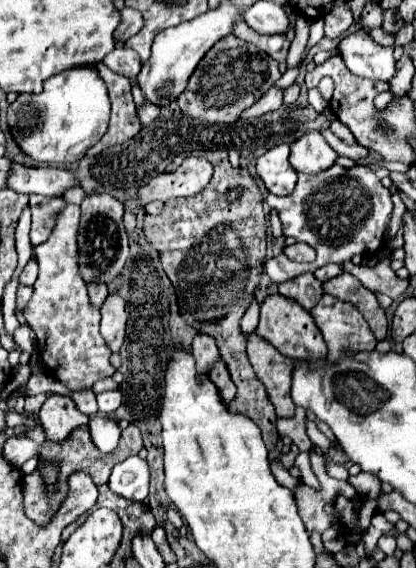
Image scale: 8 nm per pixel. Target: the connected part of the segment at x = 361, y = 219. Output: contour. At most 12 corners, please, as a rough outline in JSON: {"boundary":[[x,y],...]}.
{"boundary":[[365,165],[299,173],[269,195],[285,237],[317,259],[269,259],[277,285],[327,263],[373,255],[393,211]]}

